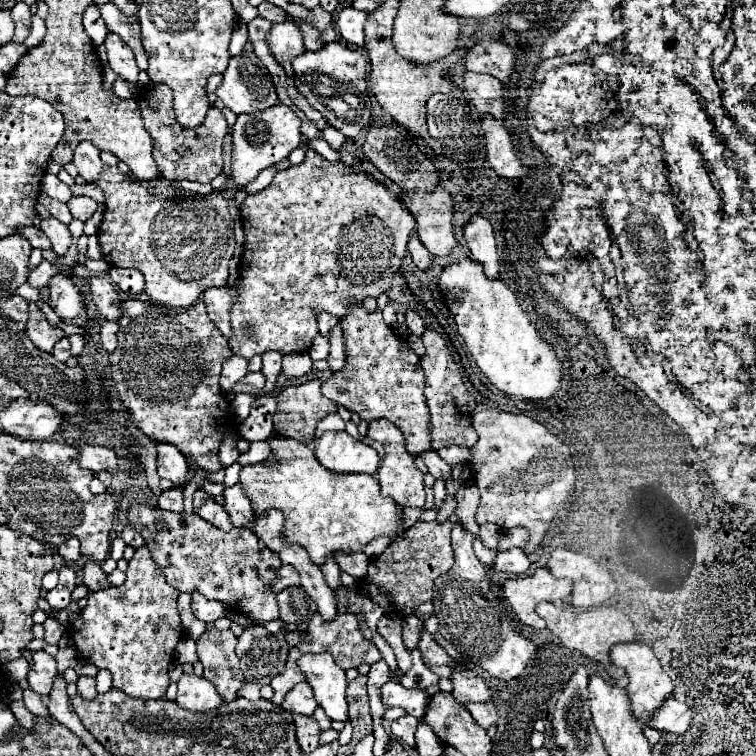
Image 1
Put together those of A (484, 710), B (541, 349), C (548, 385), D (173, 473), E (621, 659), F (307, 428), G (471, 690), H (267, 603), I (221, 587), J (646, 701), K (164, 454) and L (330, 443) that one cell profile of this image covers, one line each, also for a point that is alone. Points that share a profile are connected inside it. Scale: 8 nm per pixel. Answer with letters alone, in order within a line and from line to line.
A
B C
D K
E J
F
G
H I
L

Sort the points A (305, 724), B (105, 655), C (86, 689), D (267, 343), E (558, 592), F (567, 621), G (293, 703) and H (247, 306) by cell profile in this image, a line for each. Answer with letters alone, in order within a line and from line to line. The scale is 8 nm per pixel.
A
B
C
D H
E
F
G

